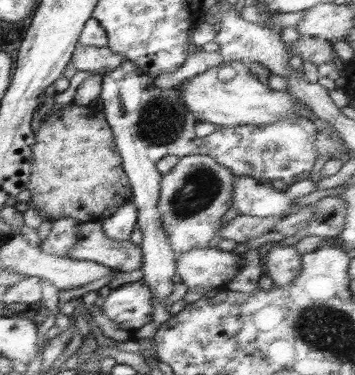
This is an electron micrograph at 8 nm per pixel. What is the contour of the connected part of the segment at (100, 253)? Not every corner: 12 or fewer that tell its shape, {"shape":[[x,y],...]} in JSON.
{"shape":[[99,221],[81,223],[69,258],[119,272],[141,269],[139,244],[115,241]]}

